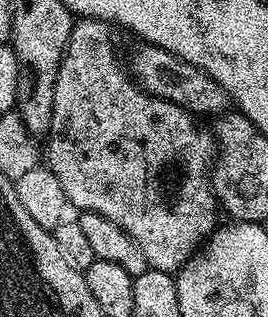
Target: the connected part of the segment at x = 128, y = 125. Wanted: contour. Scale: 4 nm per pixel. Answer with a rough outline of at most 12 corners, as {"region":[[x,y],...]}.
{"region":[[71,25],[45,164],[179,269],[217,227],[217,141]]}

